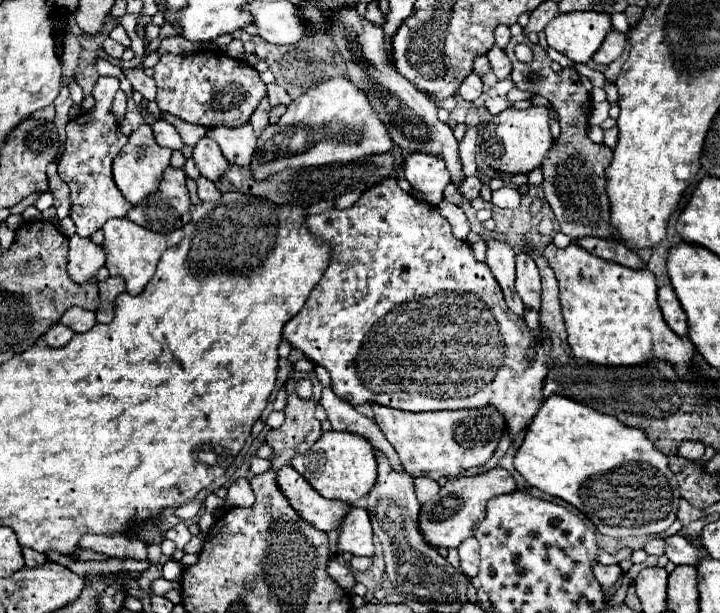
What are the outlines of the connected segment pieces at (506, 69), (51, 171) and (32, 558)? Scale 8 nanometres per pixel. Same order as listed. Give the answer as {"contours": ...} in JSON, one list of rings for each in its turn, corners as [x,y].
{"contours":[[[[494,46],[486,56],[488,56],[488,60],[490,60],[490,64],[492,64],[492,70],[494,70],[494,74],[498,76],[498,80],[504,80],[506,76],[510,76],[512,66],[510,66],[510,60],[508,60],[508,56],[504,54],[502,48]]],[[[52,162],[48,166],[48,182],[50,182],[50,192],[54,196],[54,208],[58,210],[58,218],[66,218],[70,214],[70,204],[68,204],[68,186],[58,178],[56,174],[56,164]]],[[[22,548],[22,554],[24,554],[24,560],[26,560],[26,566],[34,568],[34,566],[40,566],[46,562],[46,556],[42,552],[36,552],[32,548]]]]}

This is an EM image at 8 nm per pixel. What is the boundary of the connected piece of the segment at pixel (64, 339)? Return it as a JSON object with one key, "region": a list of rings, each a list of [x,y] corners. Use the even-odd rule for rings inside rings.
{"region":[[[56,324],[56,326],[52,326],[52,328],[46,332],[44,342],[46,342],[50,348],[60,348],[60,346],[66,346],[72,336],[74,336],[74,332],[72,332],[68,326]]]}

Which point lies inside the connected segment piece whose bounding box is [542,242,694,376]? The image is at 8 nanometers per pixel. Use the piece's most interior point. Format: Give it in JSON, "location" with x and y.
{"location":[611,312]}

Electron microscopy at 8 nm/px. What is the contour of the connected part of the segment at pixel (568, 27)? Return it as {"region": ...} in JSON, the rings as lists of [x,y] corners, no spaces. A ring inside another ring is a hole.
{"region":[[[602,12],[558,14],[544,28],[548,44],[572,44],[564,54],[575,63],[586,63],[602,45],[610,32],[610,16]]]}

